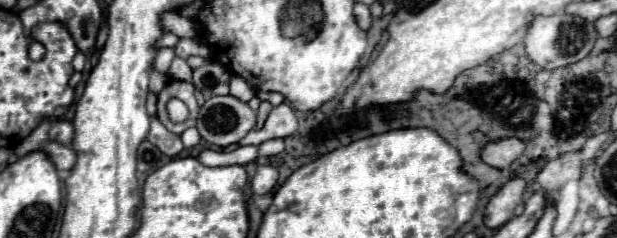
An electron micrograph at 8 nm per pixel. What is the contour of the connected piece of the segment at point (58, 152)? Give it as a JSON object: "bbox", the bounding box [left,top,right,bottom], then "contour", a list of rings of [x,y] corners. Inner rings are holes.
{"bbox":[42,141,76,169],"contour":[[[50,141],[42,149],[52,157],[52,161],[56,163],[58,169],[72,169],[76,163],[76,151],[68,145],[62,145],[58,141]]]}

